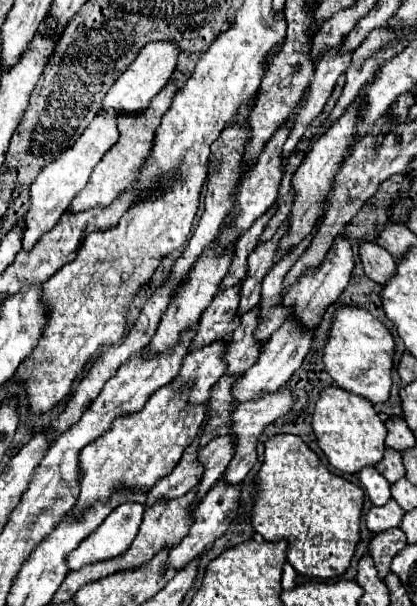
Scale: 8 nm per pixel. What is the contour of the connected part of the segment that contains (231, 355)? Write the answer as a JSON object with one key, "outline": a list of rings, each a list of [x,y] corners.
{"outline":[[[258,305],[240,319],[240,325],[238,329],[234,329],[232,339],[226,341],[226,353],[224,353],[226,375],[242,375],[258,359],[260,347],[256,345],[254,339],[256,317],[258,317]]]}

